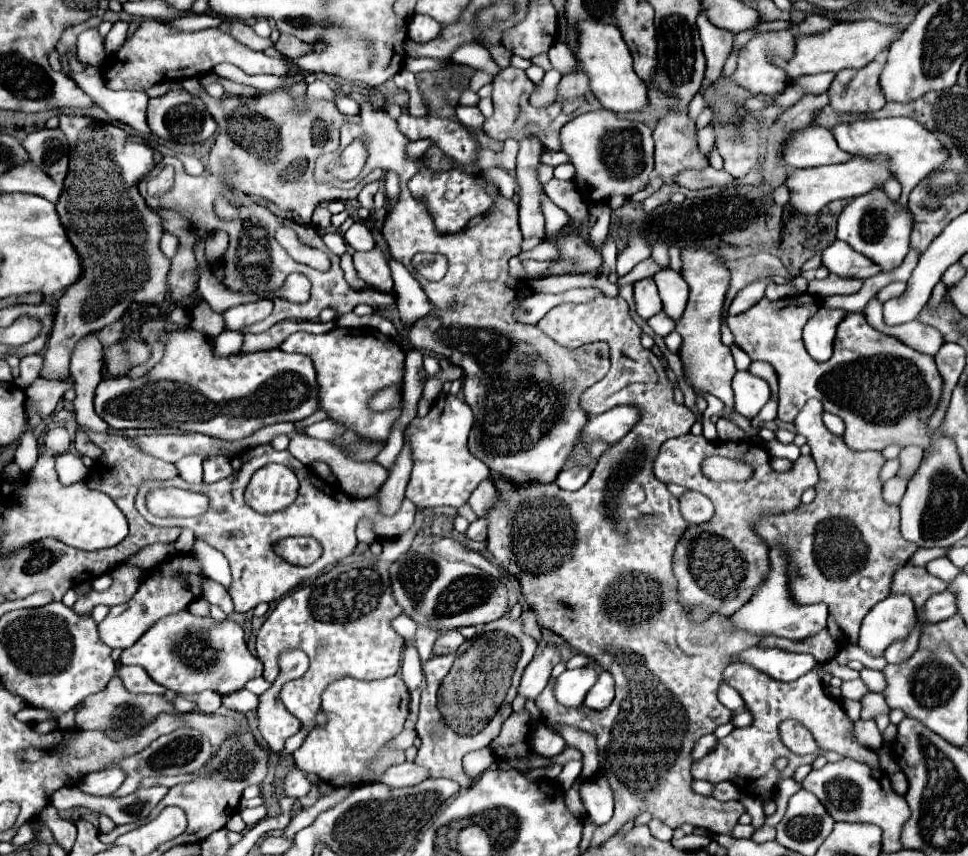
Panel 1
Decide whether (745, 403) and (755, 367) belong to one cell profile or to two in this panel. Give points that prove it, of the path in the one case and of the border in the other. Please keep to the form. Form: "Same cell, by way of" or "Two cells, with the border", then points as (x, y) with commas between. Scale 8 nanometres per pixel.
Two cells, with the border (747, 371), (768, 382), (771, 396)

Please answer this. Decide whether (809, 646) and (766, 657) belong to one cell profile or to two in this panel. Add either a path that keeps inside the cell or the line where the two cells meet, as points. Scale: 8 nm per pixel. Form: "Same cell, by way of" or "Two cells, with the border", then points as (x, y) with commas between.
Two cells, with the border (759, 644), (760, 646), (766, 648), (779, 648), (780, 650), (790, 652), (812, 654), (812, 656), (816, 658), (816, 660), (820, 664)

